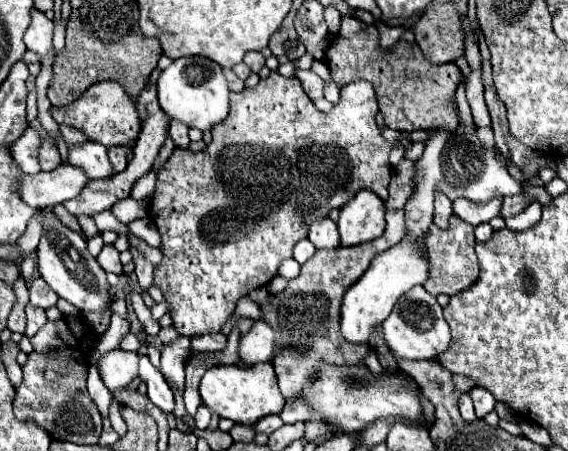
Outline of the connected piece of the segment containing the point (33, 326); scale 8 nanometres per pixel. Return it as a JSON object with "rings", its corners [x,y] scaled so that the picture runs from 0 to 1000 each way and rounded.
{"rings":[[[48,672],[44,694],[48,694],[48,734],[44,734],[44,743],[55,752],[83,716],[83,703],[79,703],[79,690],[72,681],[58,681],[55,672]]]}

